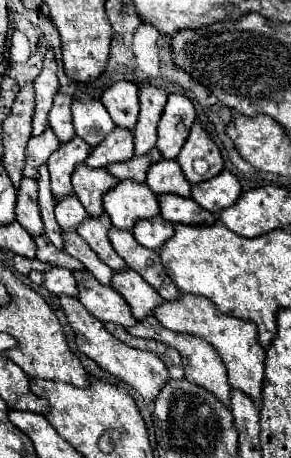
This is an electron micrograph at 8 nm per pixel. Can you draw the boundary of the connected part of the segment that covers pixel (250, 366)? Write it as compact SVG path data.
M181 295L179 301L165 301L163 307L155 309L155 319L169 331L195 335L205 339L209 345L213 345L227 367L229 385L237 391L243 391L257 405L261 403L261 387L265 379L265 349L257 341L255 323L235 319L219 311L207 297L199 297L199 295Z

